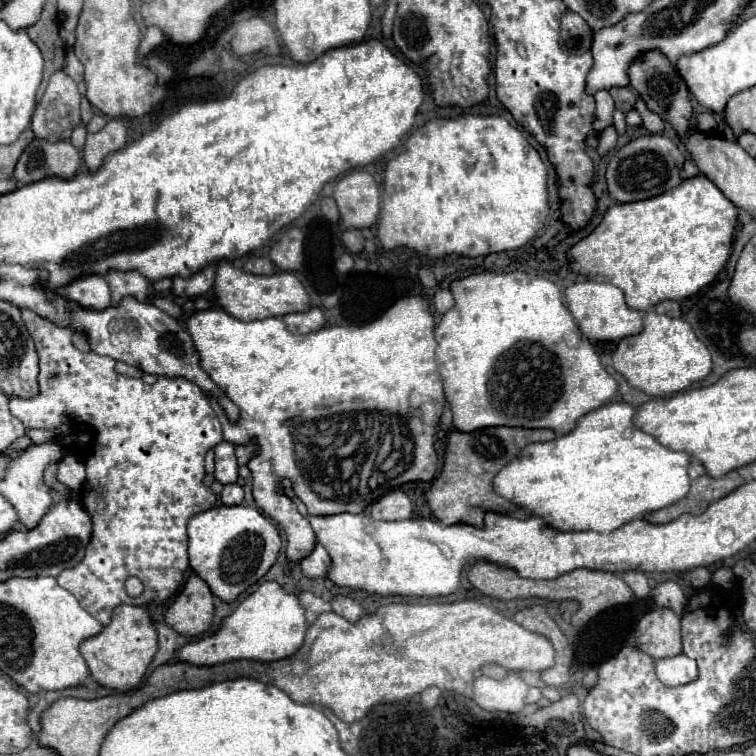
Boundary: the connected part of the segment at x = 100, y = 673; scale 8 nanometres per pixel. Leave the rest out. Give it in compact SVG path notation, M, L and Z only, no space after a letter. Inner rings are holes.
M126 604L114 608L112 622L100 634L84 640L80 644L80 652L96 682L120 692L134 690L158 652L158 634L150 610L144 606L126 606Z

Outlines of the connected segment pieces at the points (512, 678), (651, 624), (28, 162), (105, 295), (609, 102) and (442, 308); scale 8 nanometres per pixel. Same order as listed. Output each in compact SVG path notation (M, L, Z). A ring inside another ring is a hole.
M508 672L504 680L480 676L474 680L474 702L488 712L520 712L528 686L518 672Z
M654 608L640 618L634 640L636 648L654 660L678 656L682 652L680 618L670 608Z
M34 138L22 152L14 178L20 184L30 184L48 176L72 178L80 166L80 152L68 142L48 142Z
M82 276L64 290L68 298L84 310L102 312L110 306L110 288L104 276Z
M596 92L594 94L596 100L596 120L594 120L594 128L596 130L604 130L608 124L612 124L612 114L614 114L614 100L608 92Z
M438 290L434 296L434 308L438 314L448 312L454 306L454 296L450 290Z

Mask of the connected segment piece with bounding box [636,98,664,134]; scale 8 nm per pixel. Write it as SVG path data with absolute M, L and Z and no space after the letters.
M638 98L638 102L636 102L636 110L638 110L638 114L642 116L642 126L644 126L648 132L658 134L658 132L664 130L664 122L662 122L662 118L656 116L654 112L650 112L650 110L642 104L640 98Z

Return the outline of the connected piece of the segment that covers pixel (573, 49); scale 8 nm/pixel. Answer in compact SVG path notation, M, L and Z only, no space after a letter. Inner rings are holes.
M566 12L562 16L562 32L560 32L560 46L568 54L582 54L590 50L592 42L592 30L588 24L576 14L576 12Z

